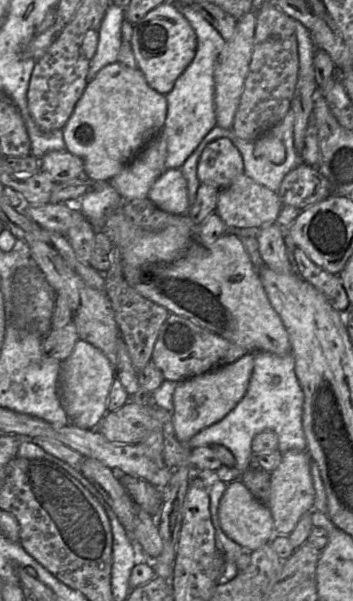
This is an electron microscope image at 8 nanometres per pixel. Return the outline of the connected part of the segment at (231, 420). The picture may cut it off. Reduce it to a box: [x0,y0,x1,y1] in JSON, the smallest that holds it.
[188,351,307,582]

